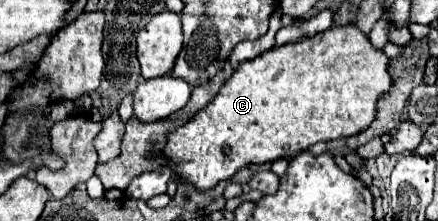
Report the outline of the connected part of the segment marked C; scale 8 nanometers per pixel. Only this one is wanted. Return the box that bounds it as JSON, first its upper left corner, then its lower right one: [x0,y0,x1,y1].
[166,22,394,190]

